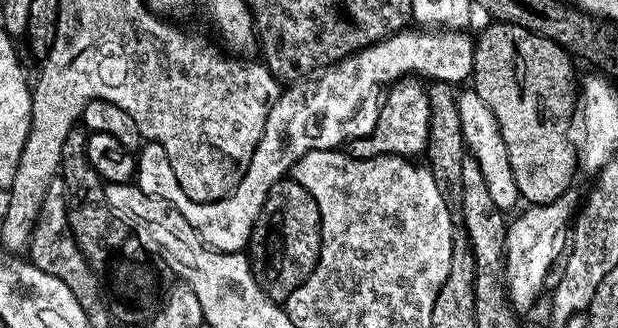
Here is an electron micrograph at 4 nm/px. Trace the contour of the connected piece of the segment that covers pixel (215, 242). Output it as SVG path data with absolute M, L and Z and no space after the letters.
M405 29L383 39L381 43L375 43L369 47L363 47L354 55L347 55L339 63L319 72L315 81L300 81L289 89L281 90L276 104L270 109L270 117L266 117L266 129L254 149L254 157L246 169L246 173L240 178L240 183L232 190L232 194L224 199L218 199L214 203L196 203L193 199L185 199L182 189L176 184L172 176L172 170L166 157L166 149L162 149L160 143L145 142L139 148L136 161L136 174L134 182L142 189L142 193L152 195L155 199L166 201L172 207L176 207L190 221L190 225L205 244L211 245L218 251L244 251L249 246L252 238L252 227L260 216L262 205L270 193L270 189L291 172L292 166L306 153L311 151L330 151L343 148L349 141L366 137L374 129L378 121L378 113L382 96L387 88L391 87L397 79L405 77L423 77L428 81L439 81L449 85L457 85L469 78L472 65L473 40L467 39L459 30L441 30L437 33L432 29Z

